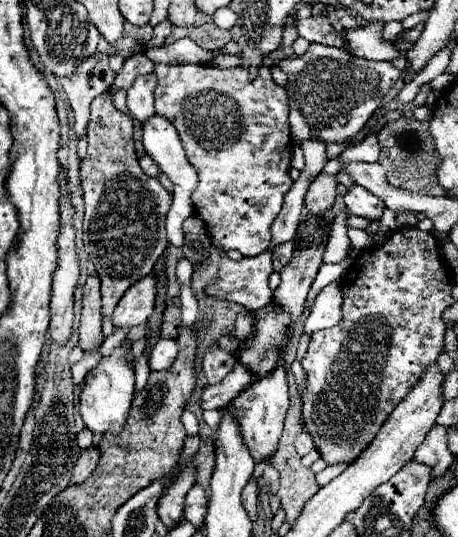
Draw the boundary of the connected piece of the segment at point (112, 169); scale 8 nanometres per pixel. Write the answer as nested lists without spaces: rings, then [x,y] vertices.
[[[144,53],[128,57],[108,93],[98,95],[90,105],[92,115],[88,123],[88,153],[82,163],[80,177],[86,201],[84,247],[102,283],[102,317],[110,317],[122,295],[136,281],[150,275],[154,263],[168,245],[164,217],[170,209],[172,195],[156,177],[150,177],[140,169],[132,139],[134,123],[112,103],[112,95],[118,89],[130,87],[138,75],[152,71],[154,63]]]

